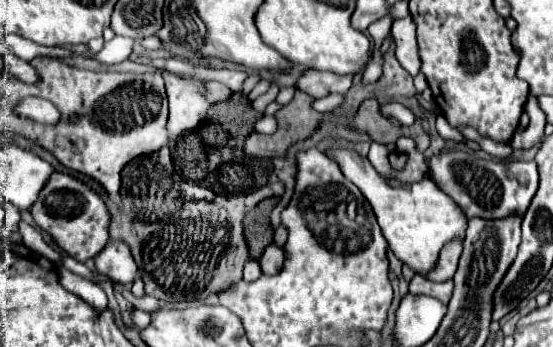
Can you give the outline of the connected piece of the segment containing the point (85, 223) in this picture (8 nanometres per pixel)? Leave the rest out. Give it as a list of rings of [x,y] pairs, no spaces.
[[[54,172],[48,180],[48,186],[44,186],[44,190],[40,192],[40,198],[32,204],[30,212],[34,216],[34,222],[42,230],[50,232],[56,244],[78,262],[94,258],[108,244],[110,214],[106,204],[94,188],[70,174]]]

